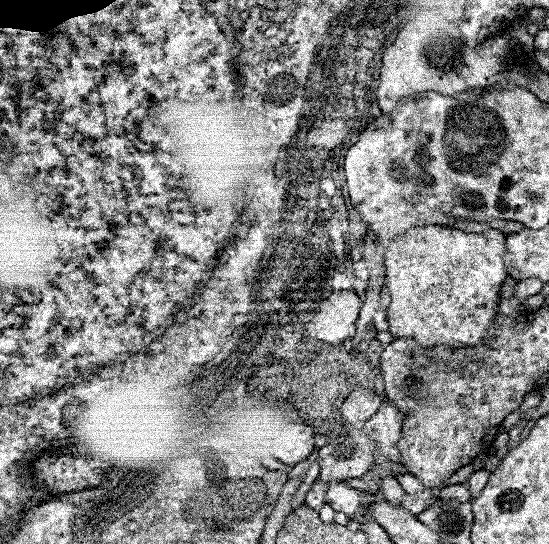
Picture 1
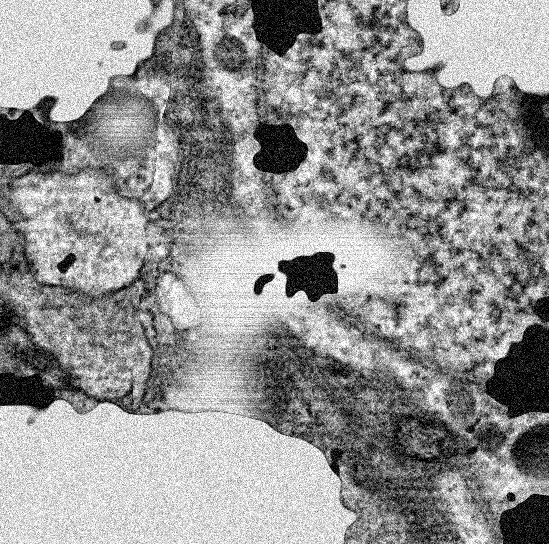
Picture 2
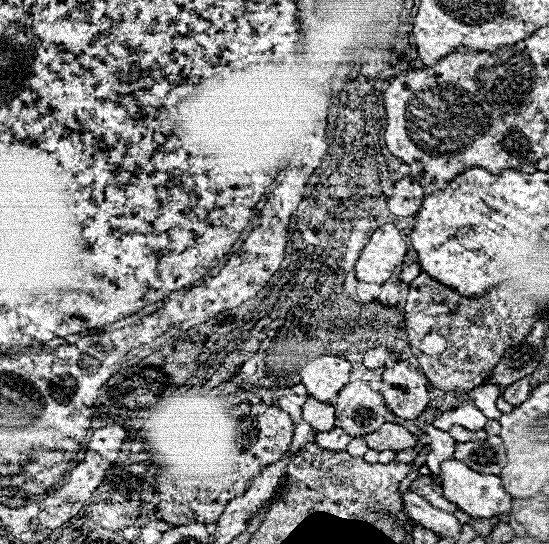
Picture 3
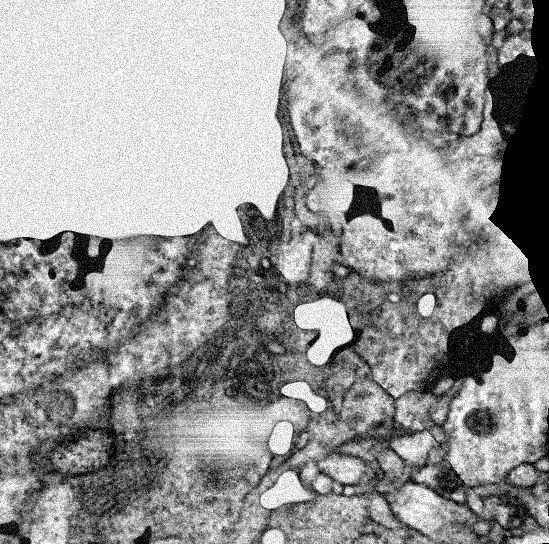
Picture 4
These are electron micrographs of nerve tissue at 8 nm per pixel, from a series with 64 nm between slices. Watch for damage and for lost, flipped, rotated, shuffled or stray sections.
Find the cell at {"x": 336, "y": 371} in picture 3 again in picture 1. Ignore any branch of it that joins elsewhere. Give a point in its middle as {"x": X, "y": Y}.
{"x": 292, "y": 445}

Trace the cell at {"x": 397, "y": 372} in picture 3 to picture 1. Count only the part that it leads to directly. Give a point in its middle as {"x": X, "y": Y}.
{"x": 386, "y": 428}

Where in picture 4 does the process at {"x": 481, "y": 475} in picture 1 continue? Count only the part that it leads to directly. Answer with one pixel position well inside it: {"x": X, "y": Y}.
{"x": 439, "y": 413}

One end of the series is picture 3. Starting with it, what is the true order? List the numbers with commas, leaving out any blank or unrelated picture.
3, 2, 4, 1

